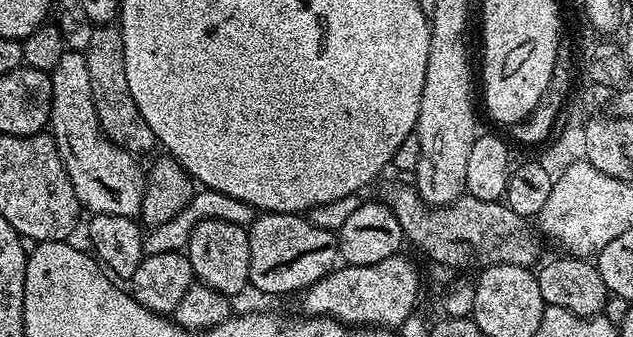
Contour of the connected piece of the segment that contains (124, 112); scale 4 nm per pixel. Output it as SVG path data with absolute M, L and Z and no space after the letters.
M99 26L94 29L91 44L85 51L87 57L87 65L89 66L89 86L93 86L93 106L95 107L95 119L102 130L104 136L107 136L118 148L124 148L125 151L131 153L132 156L142 157L142 152L147 152L151 147L156 147L155 129L149 126L149 122L145 118L141 118L141 110L137 110L137 102L133 102L133 94L129 92L129 80L125 78L125 54L123 53L123 34L118 27L115 26Z

